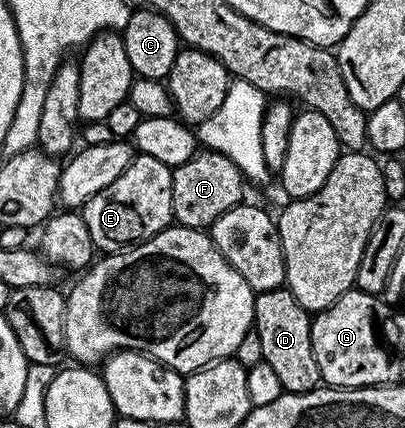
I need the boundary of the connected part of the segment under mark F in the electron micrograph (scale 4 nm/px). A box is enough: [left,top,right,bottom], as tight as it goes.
[173,149,246,229]

